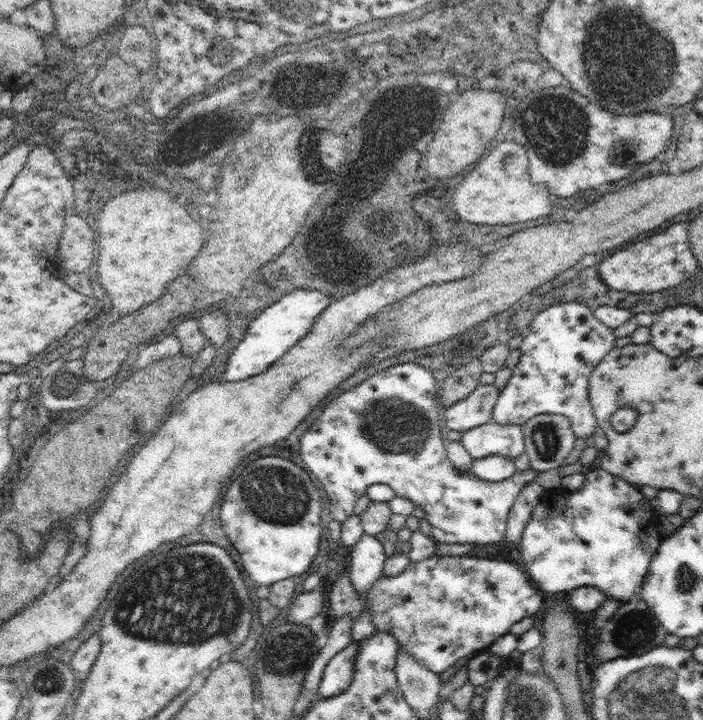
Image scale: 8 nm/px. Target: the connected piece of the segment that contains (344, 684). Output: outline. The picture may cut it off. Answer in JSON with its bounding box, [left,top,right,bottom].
[320,641,361,698]

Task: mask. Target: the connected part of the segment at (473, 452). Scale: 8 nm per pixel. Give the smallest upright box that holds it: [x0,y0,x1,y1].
[461,421,525,460]

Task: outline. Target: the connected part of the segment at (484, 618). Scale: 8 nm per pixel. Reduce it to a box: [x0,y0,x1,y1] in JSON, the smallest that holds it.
[328,554,542,676]

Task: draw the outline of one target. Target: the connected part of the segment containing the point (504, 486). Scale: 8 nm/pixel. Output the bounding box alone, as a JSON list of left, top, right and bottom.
[300,362,540,544]

